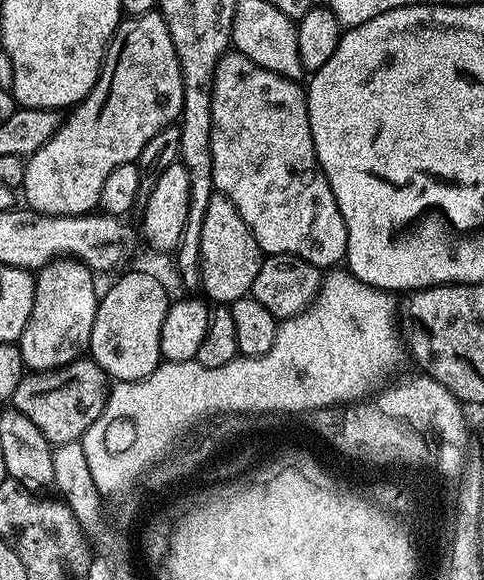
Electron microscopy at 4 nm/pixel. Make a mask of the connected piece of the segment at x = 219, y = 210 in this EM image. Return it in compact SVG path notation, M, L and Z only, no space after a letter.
M214 195L207 203L207 215L203 215L203 235L199 239L199 247L201 289L210 302L232 303L240 297L252 294L255 275L259 275L263 254L259 243L255 243L255 235L251 235L251 227L243 223L243 215L239 215L237 208L226 197Z

